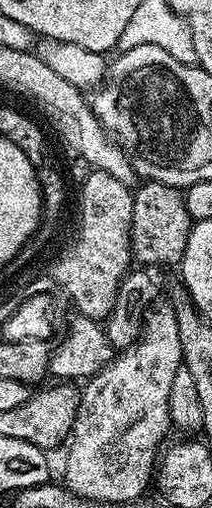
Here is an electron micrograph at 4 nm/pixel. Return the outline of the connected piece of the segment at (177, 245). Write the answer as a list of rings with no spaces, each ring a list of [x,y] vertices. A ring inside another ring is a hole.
[[[144,181],[141,187],[134,189],[134,194],[131,223],[131,252],[134,261],[149,268],[157,264],[176,265],[183,259],[193,223],[184,204],[184,193],[165,183]]]

